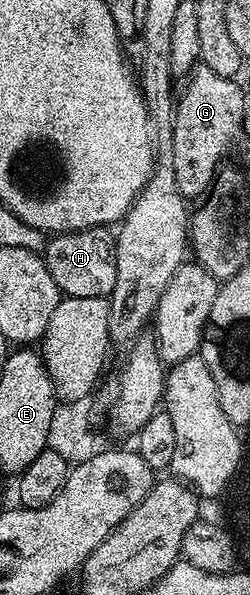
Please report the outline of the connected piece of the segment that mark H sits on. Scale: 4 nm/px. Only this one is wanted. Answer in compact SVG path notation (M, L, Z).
M90 227L84 231L70 231L46 240L42 252L45 265L57 281L64 296L101 297L110 296L117 277L117 257L115 256L115 237L108 228Z

